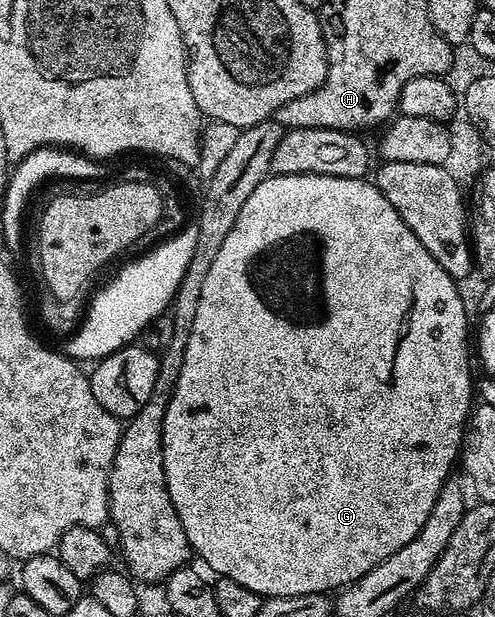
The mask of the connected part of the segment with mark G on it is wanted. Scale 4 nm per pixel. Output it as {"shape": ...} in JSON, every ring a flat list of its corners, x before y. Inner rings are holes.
{"shape":[[288,174,287,176,267,176,256,190,252,190,248,202,240,209,240,218,236,218,236,226,228,230,228,238,224,238,224,246,220,246,220,254,212,262,212,270,208,270,208,279,204,281,204,291,200,293,200,307,196,309,196,318,192,318,192,334,188,338,188,346,184,350,184,366,180,366,180,378,176,378,174,392,166,407,164,426,162,427,162,453,164,454,164,474,166,475,166,489,172,498,172,506,176,506,176,514,180,518,180,526,184,526,184,534,188,534,193,555,198,556,215,572,215,577,231,579,248,590,255,591,263,598,271,596,299,596,300,594,312,594,313,592,333,593,351,584,355,584,368,570,380,566,384,558,396,554,400,546,408,546,416,534,428,522,428,514,432,514,432,506,436,502,436,494,451,479,450,467,456,464,463,450,463,439,467,433,468,421,472,415,472,409,476,404,476,380,470,377,470,360,472,364,472,332,466,329,466,304,458,293,459,285,428,254,412,234,412,230,404,222,404,218,384,198,384,194,378,188,377,183,363,178,336,178,324,174]]}

